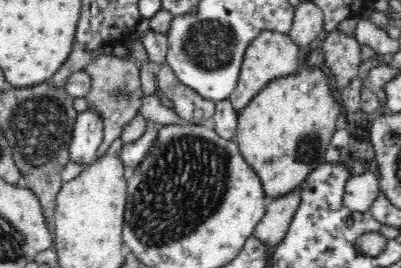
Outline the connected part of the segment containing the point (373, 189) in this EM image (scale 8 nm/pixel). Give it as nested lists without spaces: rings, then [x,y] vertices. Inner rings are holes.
[[[372,172],[354,174],[344,185],[344,204],[352,211],[370,212],[370,205],[380,195],[380,182]]]

